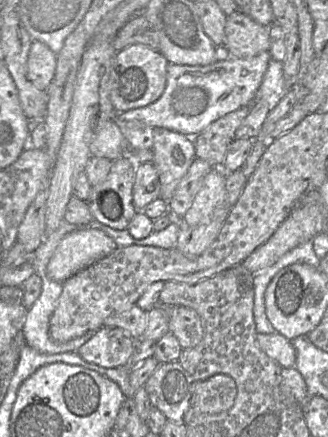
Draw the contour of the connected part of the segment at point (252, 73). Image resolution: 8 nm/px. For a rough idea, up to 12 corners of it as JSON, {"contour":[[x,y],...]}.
{"contour":[[269,52],[168,63],[148,106],[117,113],[194,138],[251,105]]}

